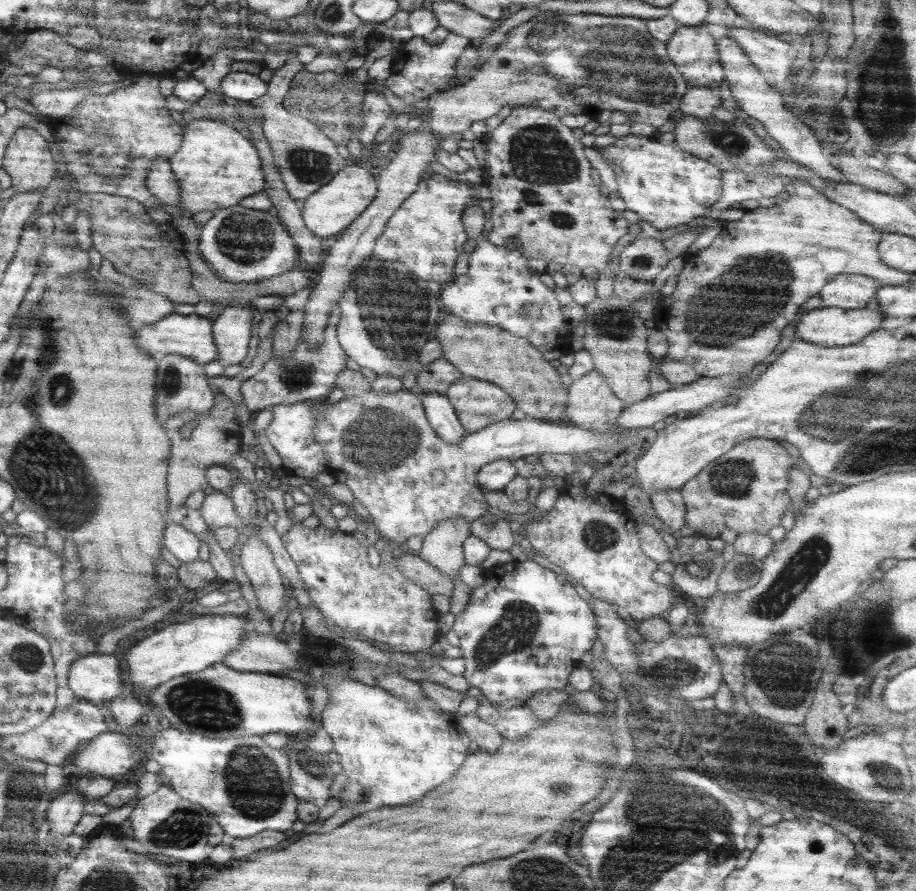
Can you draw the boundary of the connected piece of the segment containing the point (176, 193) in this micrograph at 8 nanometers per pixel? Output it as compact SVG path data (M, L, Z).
M157 158L146 177L148 190L160 203L179 208L180 187L168 160Z

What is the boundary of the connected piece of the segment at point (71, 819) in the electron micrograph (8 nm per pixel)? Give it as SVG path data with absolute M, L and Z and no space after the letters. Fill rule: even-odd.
M70 790L66 794L62 794L60 798L56 798L50 808L48 808L48 824L50 824L50 838L64 838L68 834L72 834L72 830L76 828L78 820L84 814L84 798L76 792Z

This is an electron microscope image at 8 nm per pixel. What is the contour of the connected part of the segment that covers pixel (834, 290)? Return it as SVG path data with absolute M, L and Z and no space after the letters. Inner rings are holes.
M838 275L820 289L819 295L826 308L856 310L873 303L879 288L869 276Z

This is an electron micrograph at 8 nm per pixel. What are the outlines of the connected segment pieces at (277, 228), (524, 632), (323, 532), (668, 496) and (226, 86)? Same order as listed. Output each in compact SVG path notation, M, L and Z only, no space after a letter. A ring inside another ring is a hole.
M235 205L218 209L201 227L199 253L222 280L260 283L271 276L292 271L298 252L292 237L278 218L268 211Z
M528 559L526 561L513 561L511 564L504 563L501 566L492 567L486 572L485 583L478 588L472 589L472 594L464 610L455 616L455 622L451 630L454 630L460 638L460 648L462 650L462 658L465 660L465 671L463 676L470 686L478 688L491 703L500 704L506 700L520 700L523 704L529 699L543 690L563 689L567 685L571 670L581 664L581 656L585 652L590 652L592 645L598 634L598 623L592 610L591 604L582 599L569 579L564 575L542 567L540 564ZM537 648L544 650L549 656L547 666L541 667L536 661L534 652Z
M302 522L294 523L281 540L296 563L299 579L310 597L311 604L320 610L328 622L335 623L344 632L384 642L403 653L431 652L430 646L441 635L437 624L440 614L432 607L432 595L399 571L398 552L394 556L394 561L372 567L368 562L367 546L362 546L352 534L328 530L322 525L317 528L306 528Z
M659 490L650 497L656 516L663 522L665 529L678 538L680 529L686 524L686 507L681 492Z
M229 72L221 80L219 87L226 96L248 103L264 96L267 91L267 82L261 80L258 75L246 72Z

